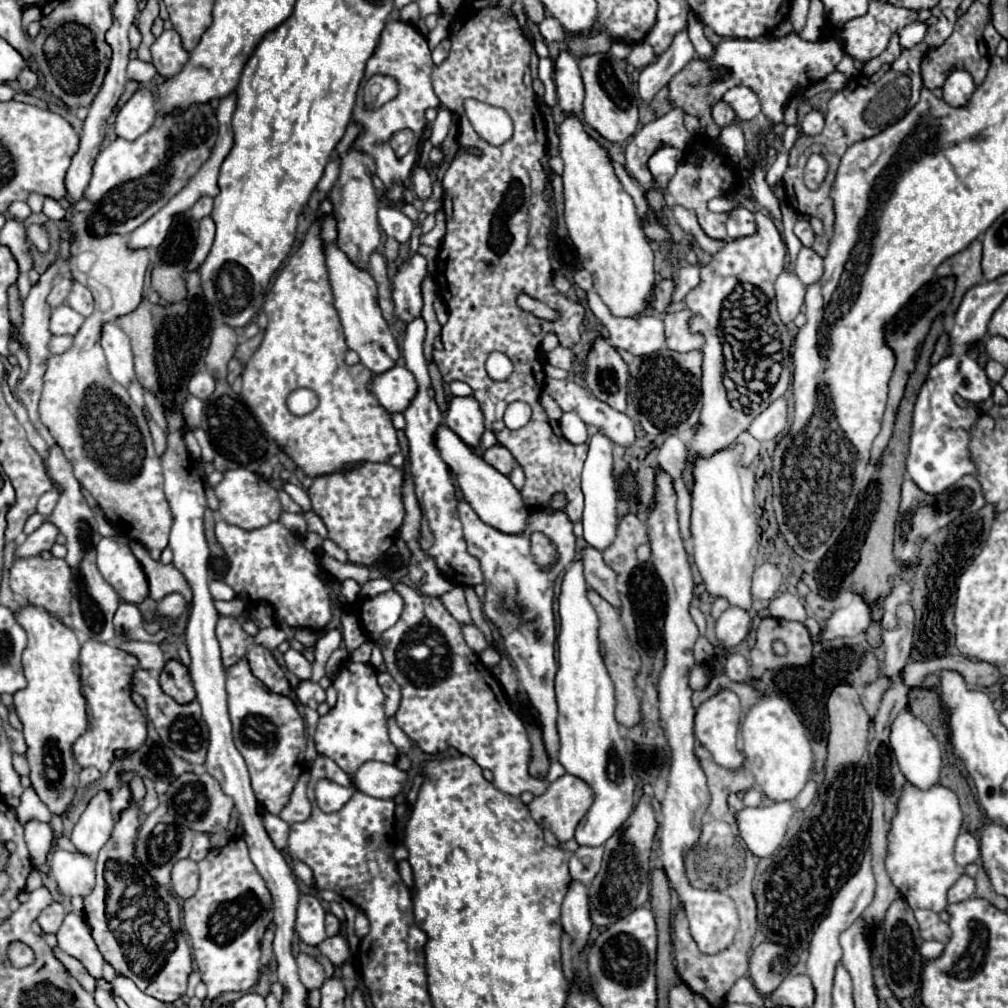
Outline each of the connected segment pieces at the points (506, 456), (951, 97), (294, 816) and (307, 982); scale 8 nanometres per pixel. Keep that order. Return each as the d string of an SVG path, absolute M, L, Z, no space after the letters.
M493 445L491 449L487 449L483 453L483 459L493 465L497 471L501 471L503 475L509 475L509 471L515 467L515 457L509 453L509 449L505 449L503 445Z
M955 69L947 75L943 85L943 101L951 107L961 107L969 101L969 95L973 95L975 83L973 77L965 69Z
M305 771L305 773L299 777L299 781L297 781L293 793L291 793L289 803L287 803L287 805L281 809L281 813L279 813L279 817L281 817L283 821L287 821L289 825L291 825L291 823L297 823L297 821L305 821L305 819L309 817L309 813L311 813L311 803L309 803L307 795L305 795L307 781L309 781L309 773Z
M299 955L297 957L297 967L299 967L299 977L301 977L301 983L307 987L307 989L319 989L325 981L325 973L323 973L323 967L311 959L309 955Z

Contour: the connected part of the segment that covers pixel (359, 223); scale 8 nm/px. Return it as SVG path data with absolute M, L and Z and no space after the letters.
M351 123L347 127L347 135L337 145L337 155L341 157L341 173L339 173L337 183L329 191L329 197L333 201L335 217L337 217L337 225L339 225L339 247L349 255L349 259L353 259L353 263L357 263L357 267L367 269L369 255L377 249L377 245L381 241L379 223L377 223L379 201L375 195L375 187L371 183L371 175L374 174L376 166L372 159L367 164L367 154L363 155L363 153L351 149L353 135L357 135L357 127L353 127L353 123Z

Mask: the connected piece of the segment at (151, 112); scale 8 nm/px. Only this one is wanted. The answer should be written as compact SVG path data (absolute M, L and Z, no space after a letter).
M137 89L135 95L119 109L115 121L115 133L121 139L135 141L155 125L155 99L147 89Z

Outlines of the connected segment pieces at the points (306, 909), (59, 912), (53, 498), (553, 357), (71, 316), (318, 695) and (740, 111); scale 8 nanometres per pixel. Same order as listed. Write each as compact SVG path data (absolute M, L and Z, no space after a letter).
M313 893L301 895L299 905L297 905L297 921L295 921L295 931L299 939L307 945L317 947L327 939L325 935L325 915L327 911L321 905L321 899Z
M53 901L49 907L45 907L37 917L43 933L57 933L61 923L63 923L63 919L65 919L65 909L57 901Z
M47 491L37 503L37 513L49 517L51 511L55 509L55 505L57 505L57 491Z
M555 347L553 351L547 353L547 363L551 363L553 367L559 367L559 369L571 369L571 361L573 361L573 353L571 349L567 347Z
M59 305L51 313L51 333L53 335L75 335L83 321L85 317L73 311L69 305Z
M301 681L297 687L297 697L303 705L317 709L323 701L325 701L325 691L321 689L321 685L311 683L311 681Z
M733 87L733 89L729 89L723 95L723 101L731 105L731 109L735 111L737 121L753 119L761 111L757 95L753 95L753 91L749 91L747 87Z

